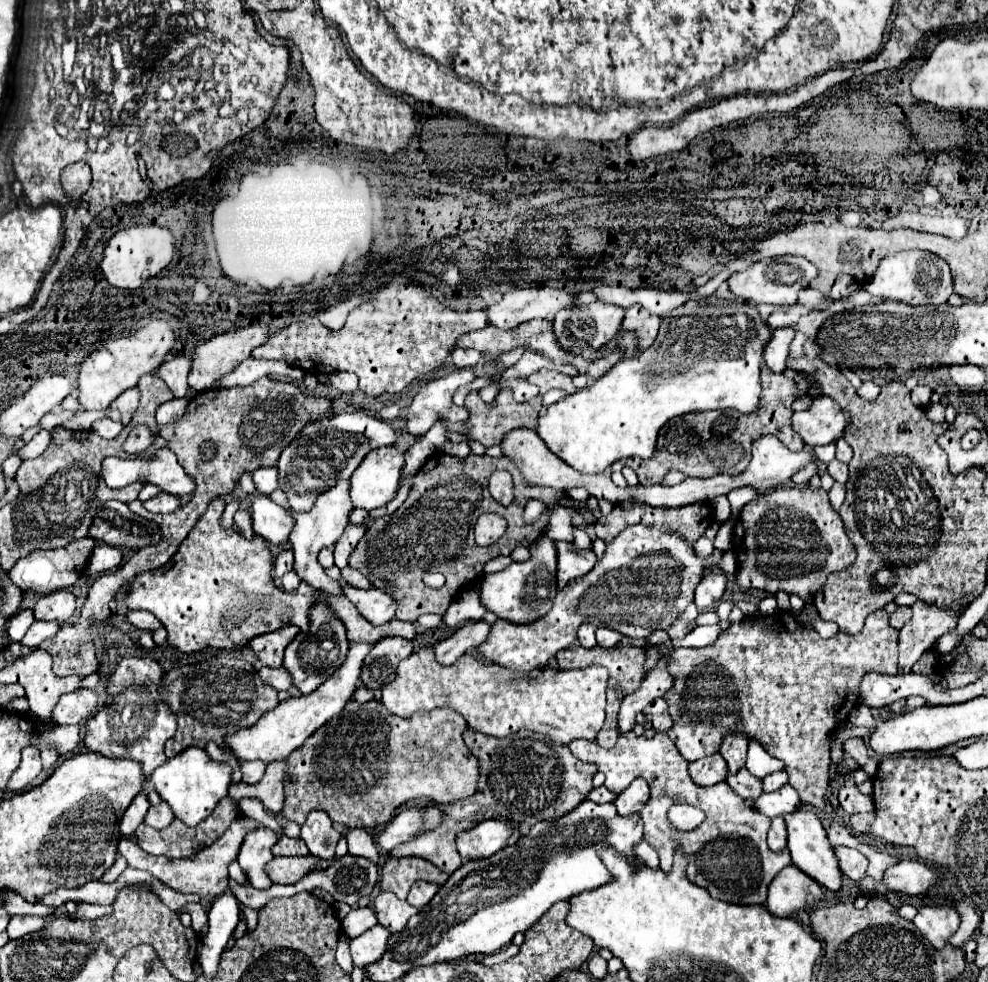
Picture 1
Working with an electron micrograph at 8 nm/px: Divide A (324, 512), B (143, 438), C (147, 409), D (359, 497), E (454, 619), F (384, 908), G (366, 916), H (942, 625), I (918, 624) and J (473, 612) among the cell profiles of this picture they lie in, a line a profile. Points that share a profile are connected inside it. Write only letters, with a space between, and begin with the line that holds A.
A
B
C
D
E J
F
G
H I

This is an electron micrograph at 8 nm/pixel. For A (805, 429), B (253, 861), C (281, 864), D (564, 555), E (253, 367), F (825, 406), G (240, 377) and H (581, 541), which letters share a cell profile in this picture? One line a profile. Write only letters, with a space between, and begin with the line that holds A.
A F
B
C
D
E G
H

